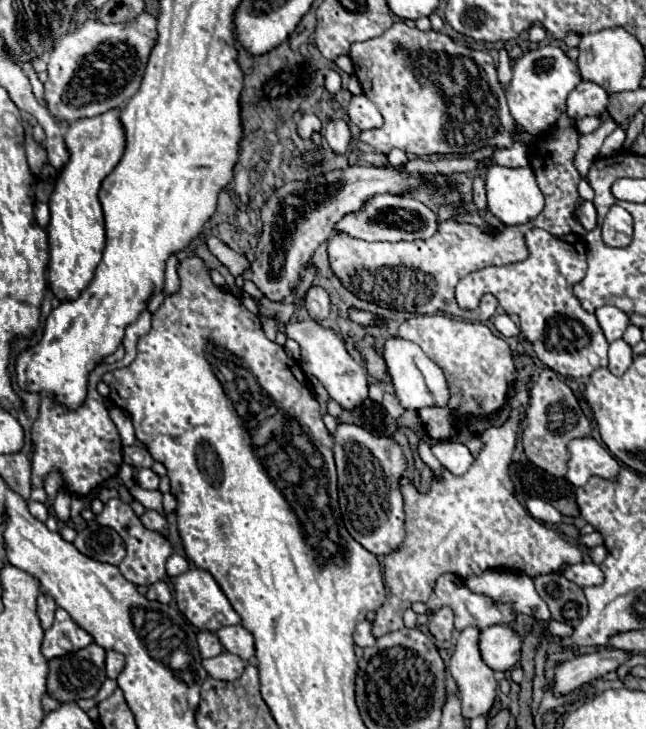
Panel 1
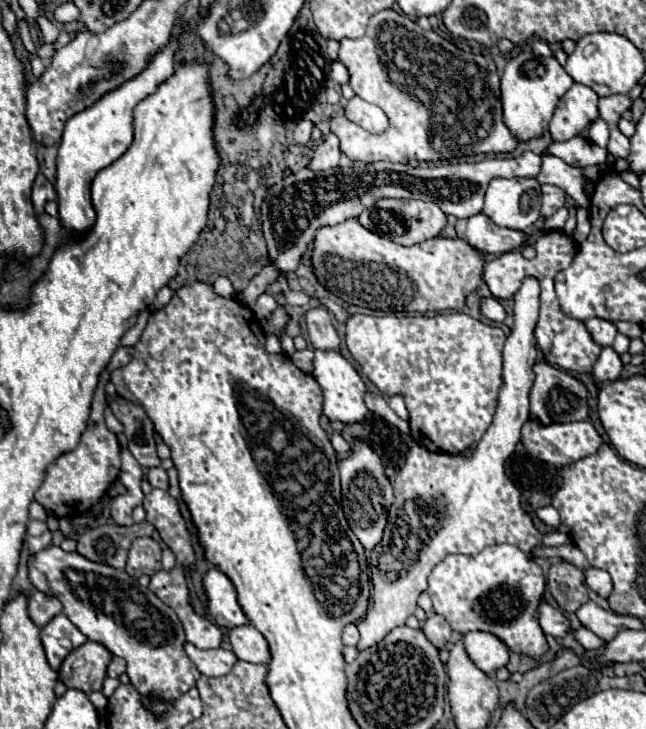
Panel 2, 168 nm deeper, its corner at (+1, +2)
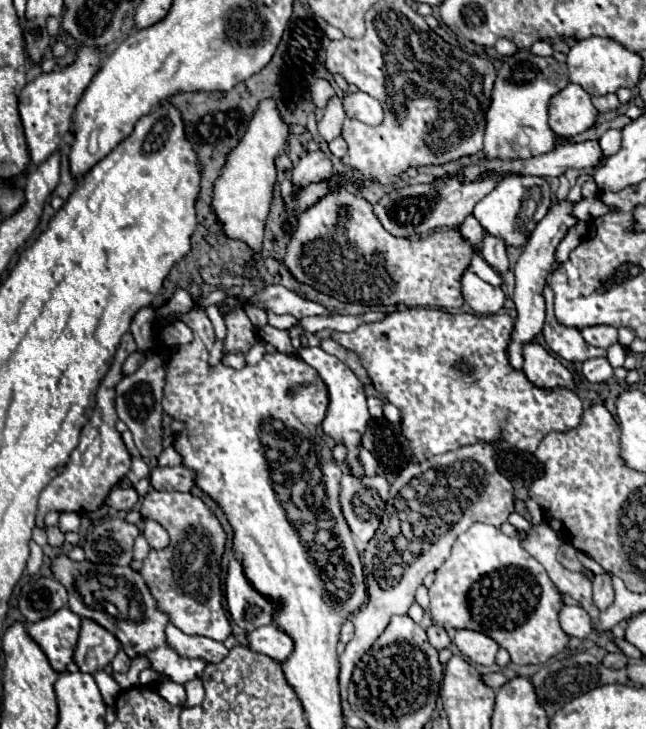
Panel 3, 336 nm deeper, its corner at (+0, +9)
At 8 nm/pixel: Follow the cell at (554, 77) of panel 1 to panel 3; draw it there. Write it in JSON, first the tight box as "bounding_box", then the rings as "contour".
{"bounding_box":[482,50,568,158],"contour":[[[528,50],[504,58],[486,114],[482,154],[486,158],[532,158],[552,150],[556,136],[548,128],[548,102],[566,84],[568,68],[554,58],[534,56]]]}

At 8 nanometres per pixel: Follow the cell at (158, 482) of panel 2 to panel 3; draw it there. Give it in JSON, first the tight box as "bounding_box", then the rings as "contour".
{"bounding_box":[150,466,196,492],"contour":[[[174,466],[174,468],[154,468],[150,474],[150,484],[154,490],[160,492],[190,492],[196,480],[196,472],[188,470],[186,466]]]}

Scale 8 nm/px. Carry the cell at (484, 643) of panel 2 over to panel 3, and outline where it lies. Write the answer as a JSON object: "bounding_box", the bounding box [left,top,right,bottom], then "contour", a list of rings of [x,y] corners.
{"bounding_box":[452,630,498,666],"contour":[[[456,630],[456,636],[452,642],[462,652],[462,656],[466,656],[470,662],[476,662],[482,666],[494,664],[498,644],[492,638],[488,638],[486,634],[472,632],[472,630]]]}

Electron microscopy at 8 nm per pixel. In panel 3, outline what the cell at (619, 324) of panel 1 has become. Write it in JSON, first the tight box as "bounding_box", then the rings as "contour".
{"bounding_box":[582,326,618,350],"contour":[[[590,326],[582,330],[582,336],[588,344],[606,350],[608,346],[612,346],[612,342],[618,340],[618,330],[612,326]]]}

